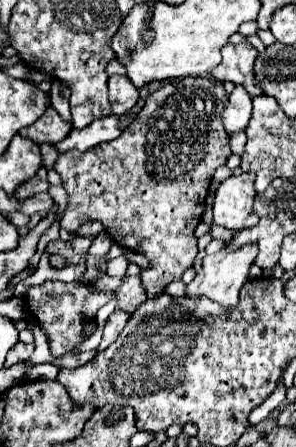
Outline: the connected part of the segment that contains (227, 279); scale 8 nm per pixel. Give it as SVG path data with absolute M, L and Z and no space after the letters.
M214 227L210 231L210 235L212 238L222 239L224 247L218 253L206 255L202 259L202 271L186 287L186 295L188 297L202 297L202 295L206 295L206 297L210 297L212 301L218 301L224 307L234 307L238 303L238 293L240 293L242 285L248 281L248 271L250 271L250 267L252 267L252 263L256 259L258 249L256 249L256 245L244 245L244 247L240 247L236 251L228 251L226 245L236 235L236 231L230 231L230 229L224 229L224 227Z

